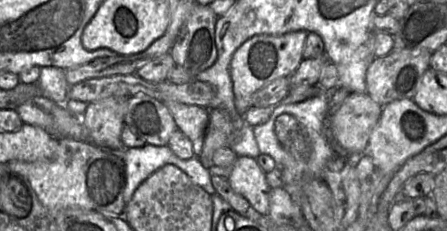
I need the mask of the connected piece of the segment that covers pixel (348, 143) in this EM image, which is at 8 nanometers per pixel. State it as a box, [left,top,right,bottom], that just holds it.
[331,92,382,155]

